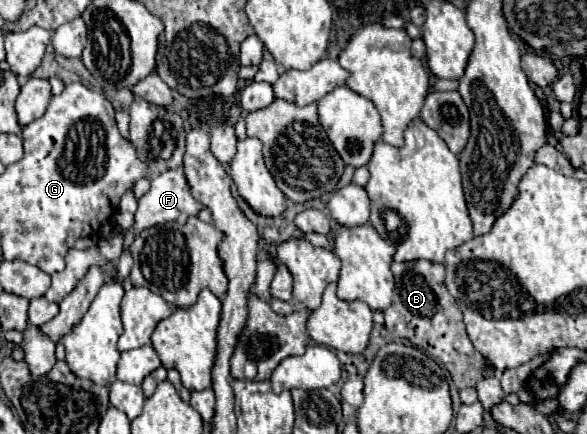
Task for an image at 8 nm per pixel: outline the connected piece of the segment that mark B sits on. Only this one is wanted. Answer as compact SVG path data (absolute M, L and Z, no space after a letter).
M413 260L401 264L393 262L391 270L395 276L395 298L385 310L385 328L395 338L409 340L413 346L425 350L433 360L439 360L449 370L457 388L475 386L481 378L493 376L493 366L471 344L461 320L461 308L443 284L445 266L429 260Z

